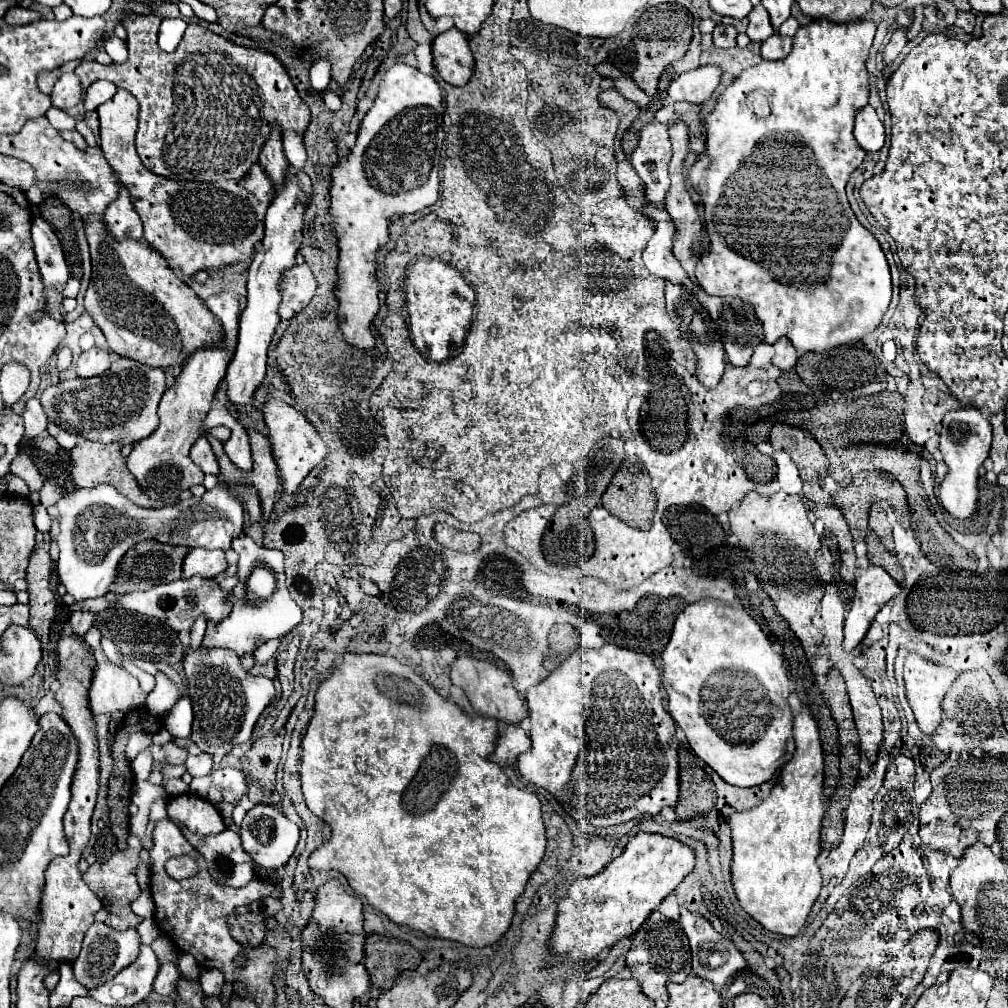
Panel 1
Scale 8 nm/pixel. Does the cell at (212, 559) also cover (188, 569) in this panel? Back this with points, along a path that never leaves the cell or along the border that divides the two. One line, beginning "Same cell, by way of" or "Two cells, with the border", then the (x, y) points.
Same cell, by way of (200, 565)

